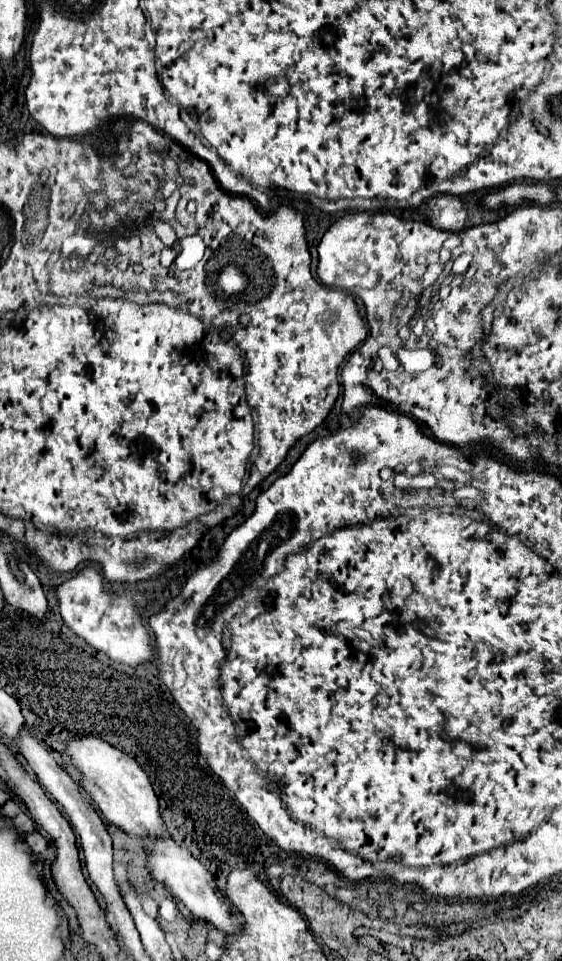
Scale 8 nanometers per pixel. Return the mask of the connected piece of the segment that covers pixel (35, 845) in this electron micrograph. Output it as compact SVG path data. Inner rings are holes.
M38 831L28 833L28 835L26 835L26 843L30 845L30 849L32 849L34 853L42 853L42 851L48 849L48 841L46 841Z

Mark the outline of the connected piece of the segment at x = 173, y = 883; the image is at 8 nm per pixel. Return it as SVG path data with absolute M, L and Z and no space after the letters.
M172 839L152 841L152 855L148 859L148 867L154 875L154 879L166 883L166 887L172 891L172 895L176 899L180 899L192 911L194 917L208 921L210 925L214 925L218 931L222 931L226 935L238 933L238 929L242 929L242 917L238 917L238 913L234 913L230 909L230 901L226 901L224 893L220 893L210 871L196 857L192 857L192 853L188 849L182 849Z

